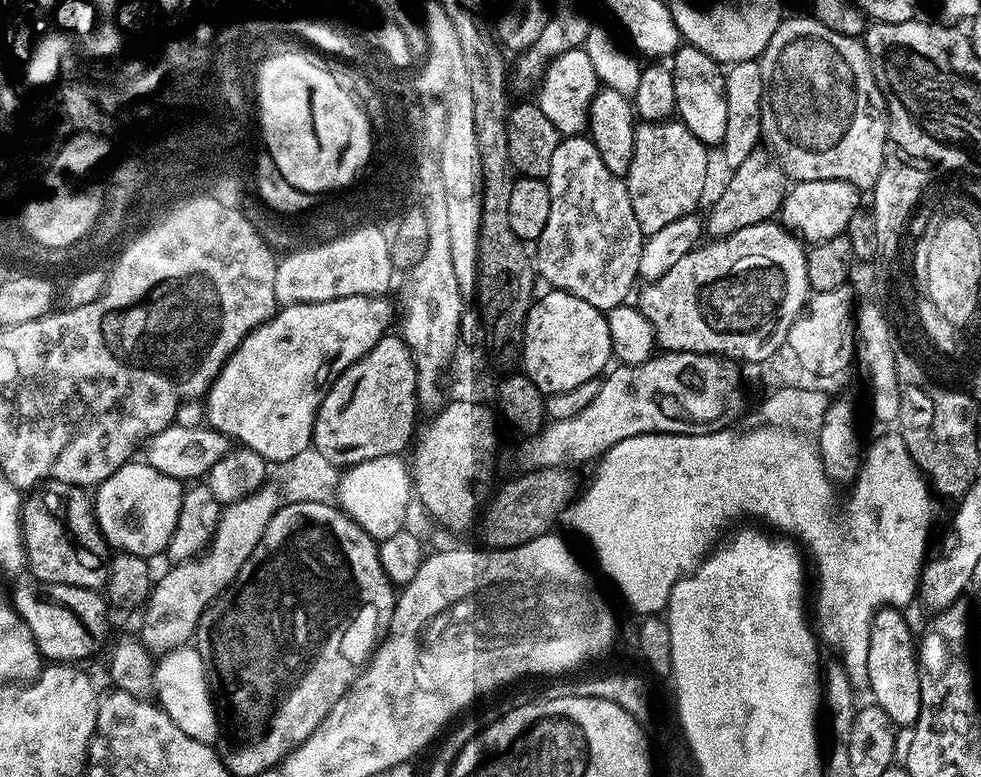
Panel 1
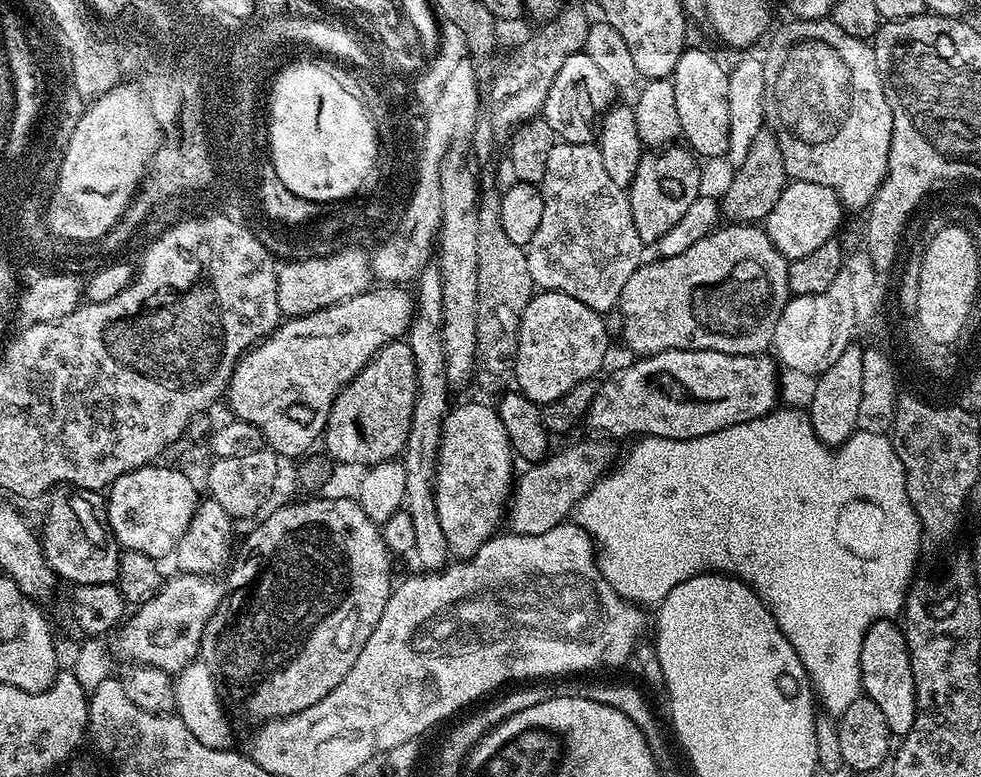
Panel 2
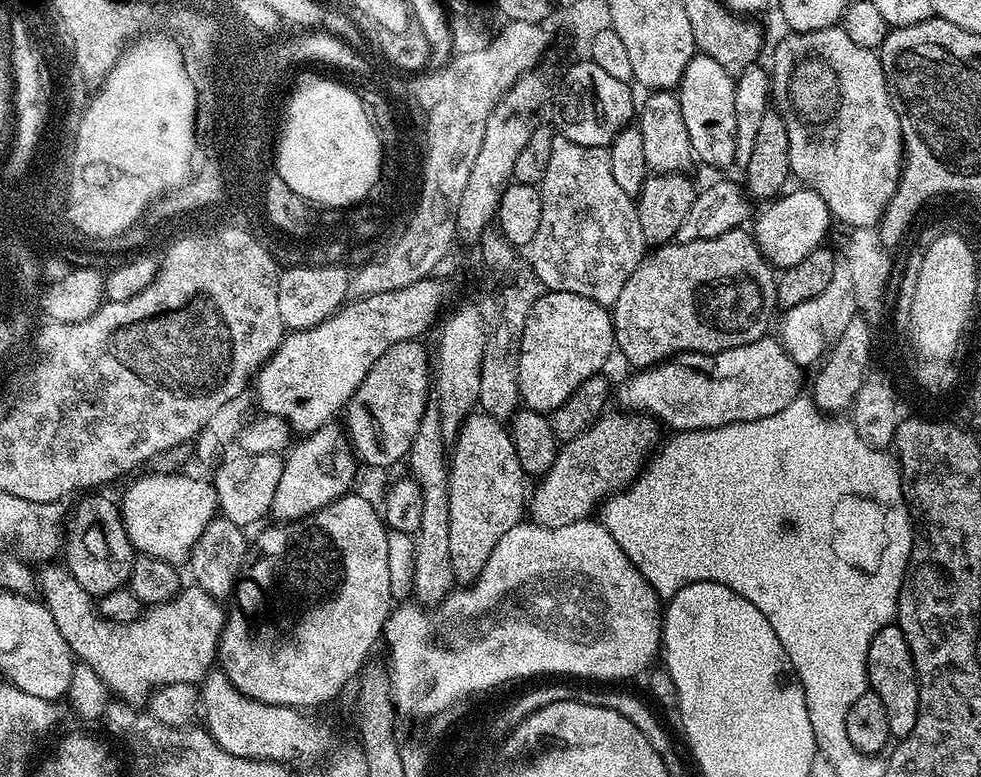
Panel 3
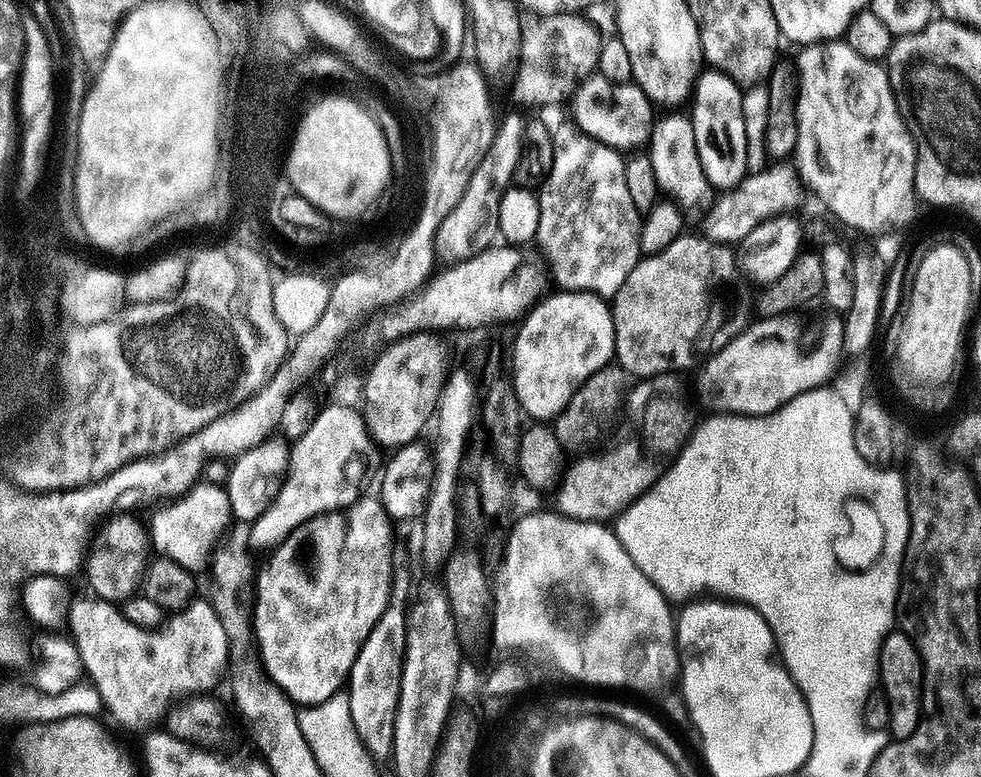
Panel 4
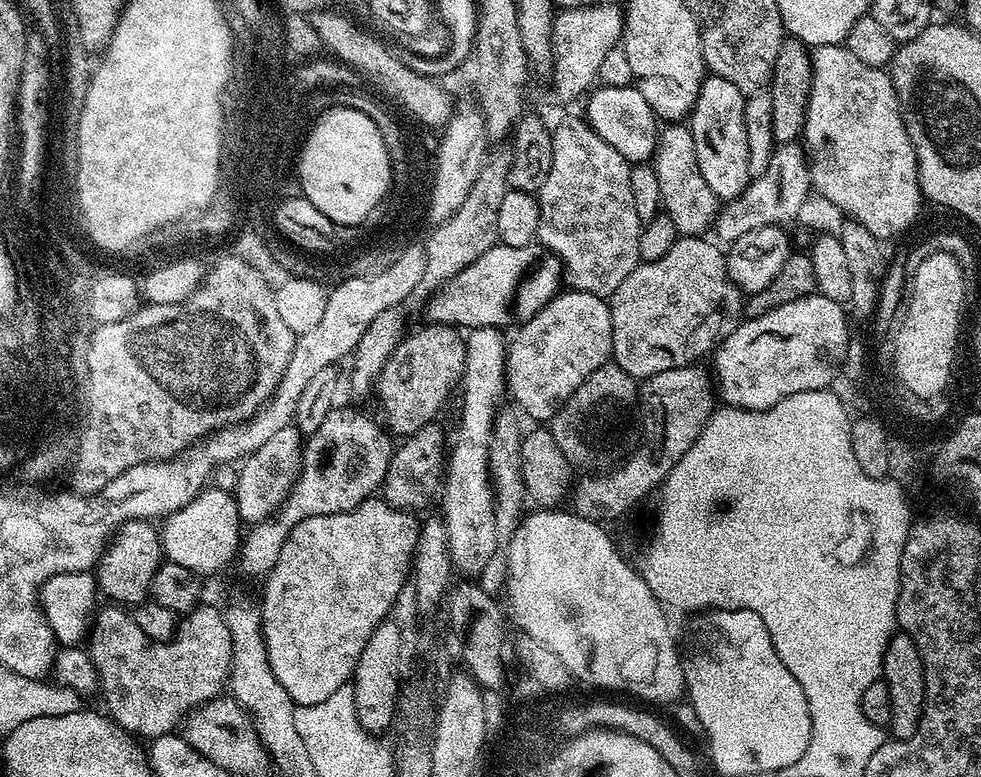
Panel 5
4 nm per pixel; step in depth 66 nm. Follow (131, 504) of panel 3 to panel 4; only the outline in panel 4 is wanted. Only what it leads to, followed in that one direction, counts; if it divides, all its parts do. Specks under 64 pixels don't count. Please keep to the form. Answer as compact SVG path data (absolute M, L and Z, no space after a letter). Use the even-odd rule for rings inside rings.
M197 482L183 496L173 499L167 506L157 508L160 509L153 514L152 525L149 523L146 528L151 547L155 551L157 548L160 551L157 553L178 562L178 566L183 568L207 569L213 552L216 551L222 537L229 531L234 520L227 491L218 484Z

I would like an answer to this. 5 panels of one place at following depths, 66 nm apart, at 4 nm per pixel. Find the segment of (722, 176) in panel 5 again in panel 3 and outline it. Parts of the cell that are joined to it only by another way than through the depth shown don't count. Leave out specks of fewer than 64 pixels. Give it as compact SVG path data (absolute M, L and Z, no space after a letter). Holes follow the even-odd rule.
M703 54L692 57L678 85L682 122L686 122L686 134L690 134L690 146L695 159L700 159L712 168L724 168L736 156L738 137L734 114L735 89L733 73L718 66L714 58Z

